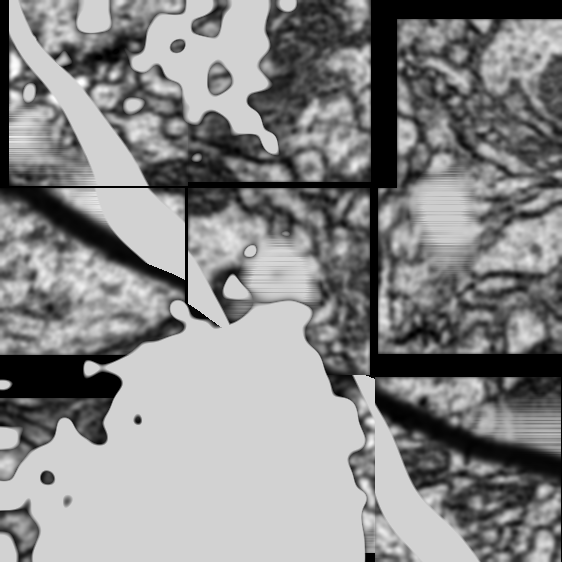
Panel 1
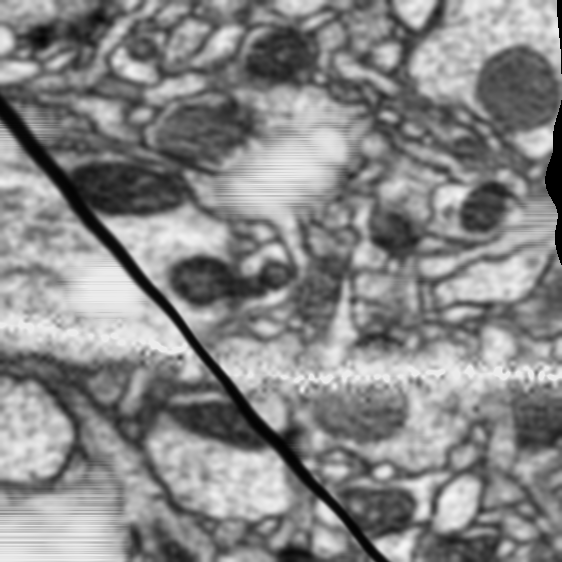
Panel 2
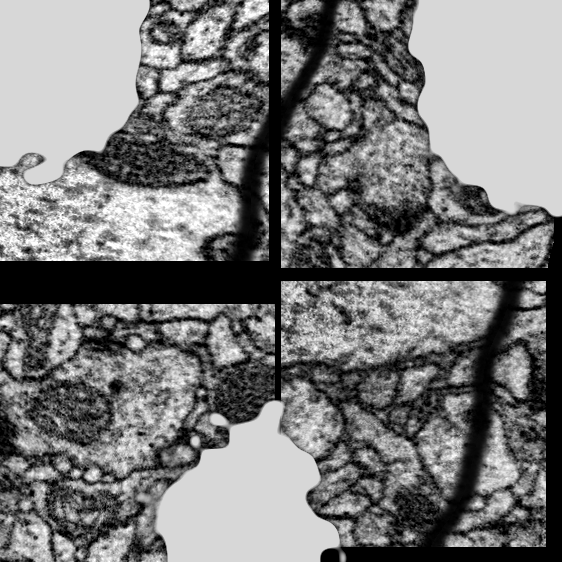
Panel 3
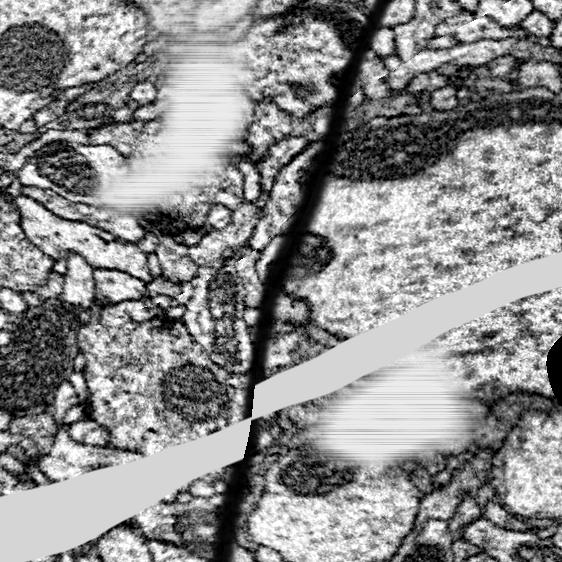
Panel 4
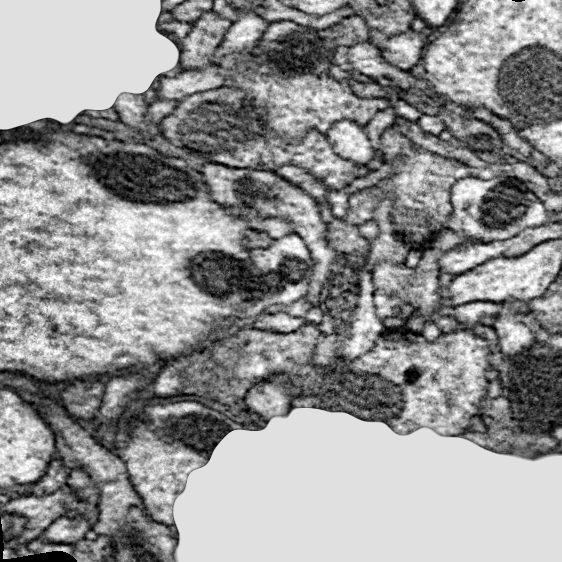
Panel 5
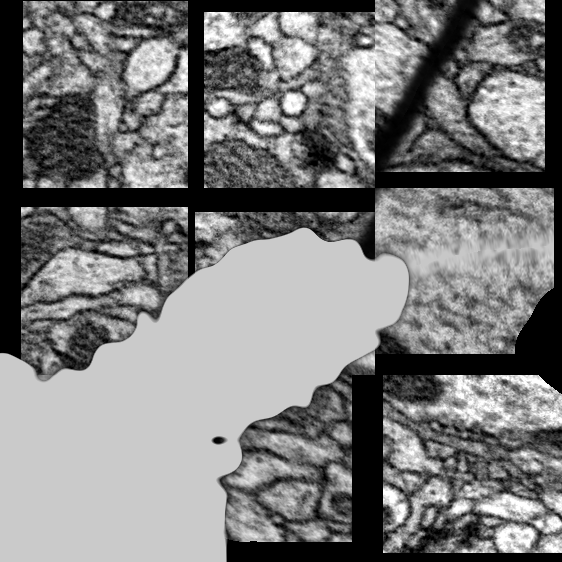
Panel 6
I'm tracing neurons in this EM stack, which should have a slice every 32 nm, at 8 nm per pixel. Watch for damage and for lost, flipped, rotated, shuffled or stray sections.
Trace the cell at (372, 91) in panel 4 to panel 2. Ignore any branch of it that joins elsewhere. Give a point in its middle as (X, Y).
(140, 116)

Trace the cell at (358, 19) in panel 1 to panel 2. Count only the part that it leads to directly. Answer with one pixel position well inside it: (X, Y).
(332, 38)

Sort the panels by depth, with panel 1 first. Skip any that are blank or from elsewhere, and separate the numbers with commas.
1, 6, 2, 5, 3, 4

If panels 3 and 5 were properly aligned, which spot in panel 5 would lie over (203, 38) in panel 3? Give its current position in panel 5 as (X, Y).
(199, 51)

